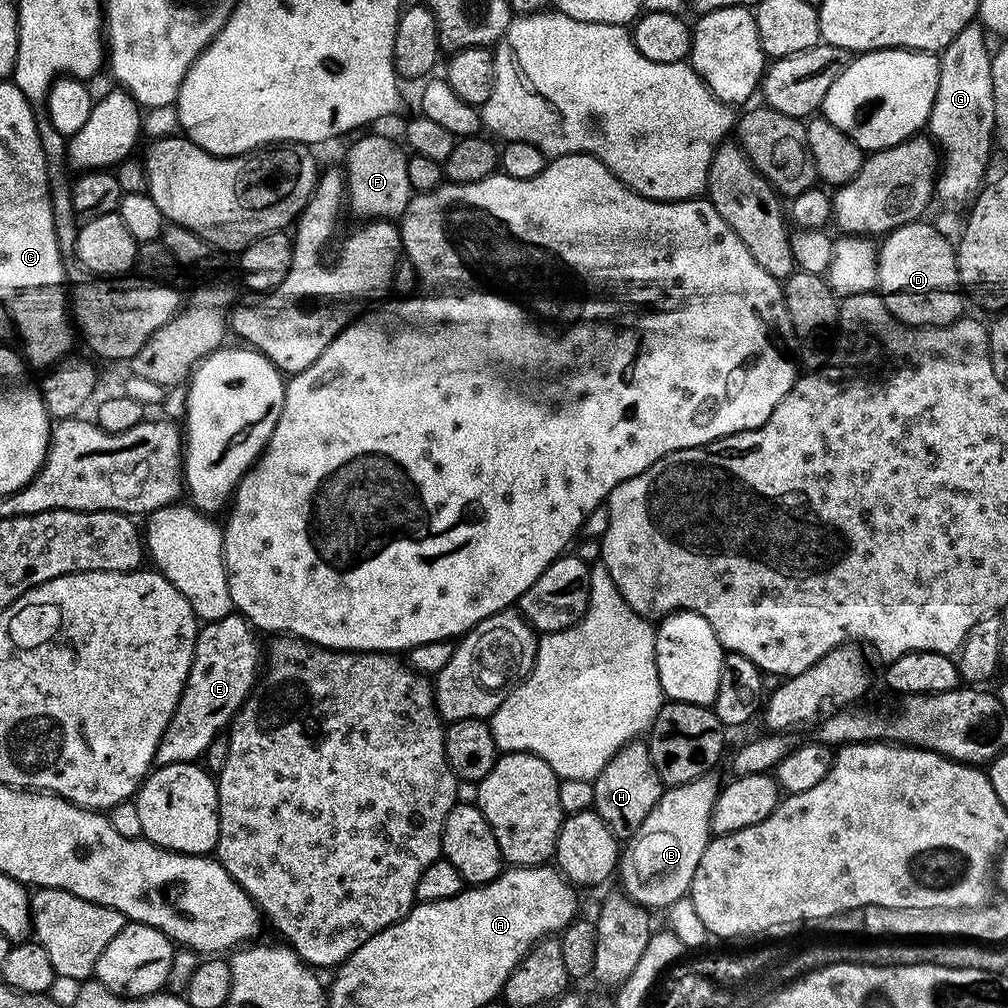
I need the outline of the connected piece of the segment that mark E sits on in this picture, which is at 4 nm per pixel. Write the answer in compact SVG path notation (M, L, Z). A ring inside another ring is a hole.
M237 612L207 622L197 631L190 674L178 706L159 739L153 760L155 767L195 763L203 757L210 742L231 723L253 691L262 666L264 650L255 635L255 629Z

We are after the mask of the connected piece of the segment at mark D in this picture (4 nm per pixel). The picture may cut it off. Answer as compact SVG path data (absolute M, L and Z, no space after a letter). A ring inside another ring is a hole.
M917 222L904 224L900 228L887 233L879 241L876 254L876 282L878 294L884 300L884 305L892 311L892 315L914 328L945 328L955 320L965 315L965 293L960 287L960 275L956 265L956 250L953 241L947 240L932 224Z

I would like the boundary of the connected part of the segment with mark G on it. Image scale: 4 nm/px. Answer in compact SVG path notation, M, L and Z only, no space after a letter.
M979 23L967 24L963 30L939 53L940 69L938 70L938 94L934 94L934 106L928 115L926 132L934 141L942 163L938 168L936 177L937 201L944 204L965 204L979 193L985 183L984 171L988 168L988 159L994 153L994 82L990 82L990 66L992 65L992 52L988 48L989 37Z

